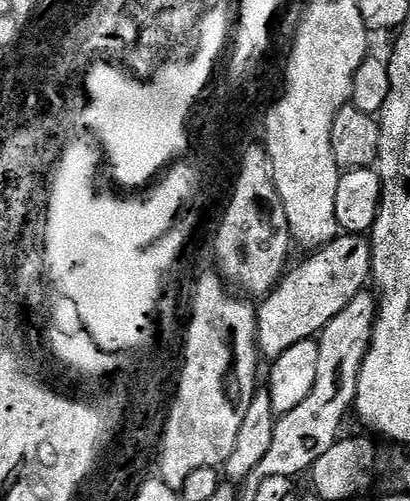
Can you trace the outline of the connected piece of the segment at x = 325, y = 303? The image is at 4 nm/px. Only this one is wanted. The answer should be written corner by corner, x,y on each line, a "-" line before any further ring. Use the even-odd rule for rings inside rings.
340,233
338,238
320,246
299,267
295,274
288,273
279,285
262,299
257,306
257,332
255,345
264,359
274,360
293,344
312,340
353,300
364,293
363,286
372,281
371,240
367,234

